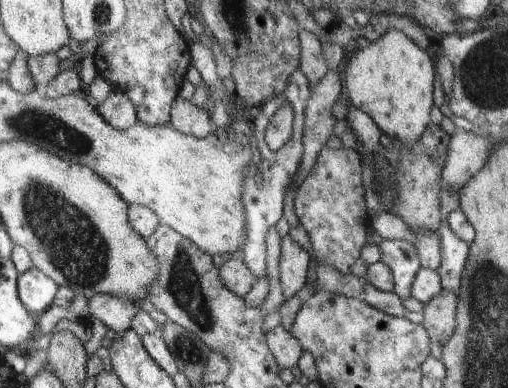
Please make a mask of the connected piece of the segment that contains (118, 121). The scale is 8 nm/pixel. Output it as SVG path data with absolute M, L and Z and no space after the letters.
M111 91L103 102L96 106L101 116L115 128L131 128L137 122L136 105L134 105L125 92Z

